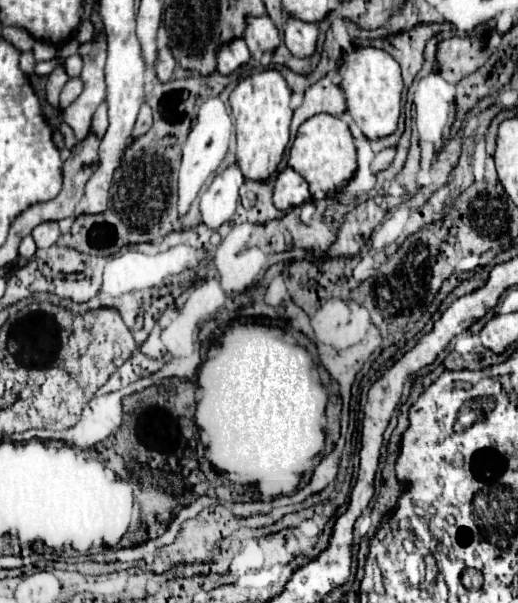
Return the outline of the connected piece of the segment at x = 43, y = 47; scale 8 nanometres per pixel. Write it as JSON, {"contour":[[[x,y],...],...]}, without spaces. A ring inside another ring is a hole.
{"contour":[[[36,41],[33,47],[33,53],[36,63],[40,61],[48,61],[54,58],[57,54],[57,49],[46,42]]]}

